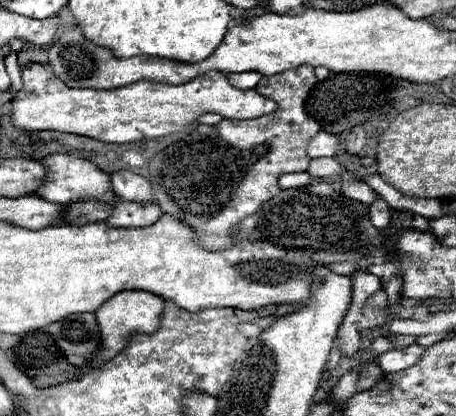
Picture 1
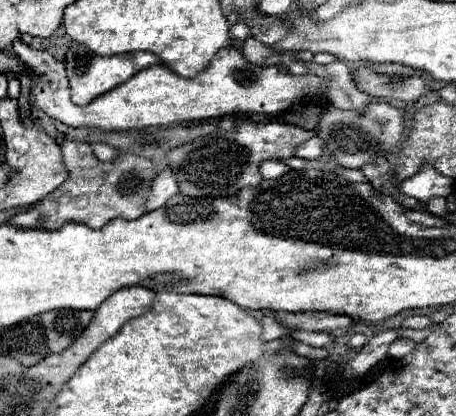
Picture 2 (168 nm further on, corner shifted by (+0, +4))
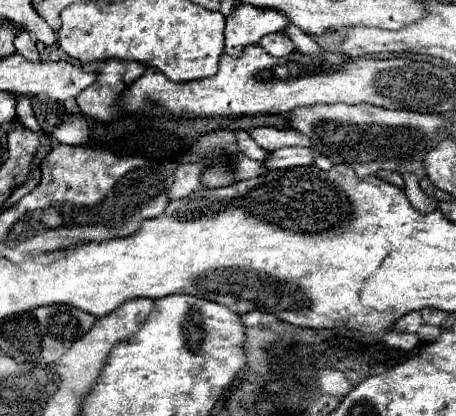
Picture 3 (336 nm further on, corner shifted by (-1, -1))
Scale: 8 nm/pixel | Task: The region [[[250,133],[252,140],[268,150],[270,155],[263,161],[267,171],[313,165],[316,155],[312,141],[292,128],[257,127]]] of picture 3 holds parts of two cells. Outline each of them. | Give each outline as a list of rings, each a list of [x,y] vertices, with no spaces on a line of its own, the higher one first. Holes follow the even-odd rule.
[[[257,127],[249,133],[252,140],[268,152],[284,147],[313,147],[308,136],[292,128]]]
[[[284,147],[270,152],[263,161],[267,171],[274,169],[287,169],[294,167],[308,167],[313,165],[316,155],[313,147]]]

